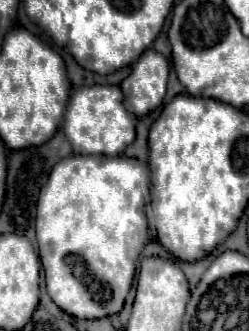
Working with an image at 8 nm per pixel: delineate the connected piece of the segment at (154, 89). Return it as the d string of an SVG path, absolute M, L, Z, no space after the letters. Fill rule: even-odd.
M154 49L144 51L132 73L120 83L124 97L136 117L148 115L162 105L168 81L168 59Z

